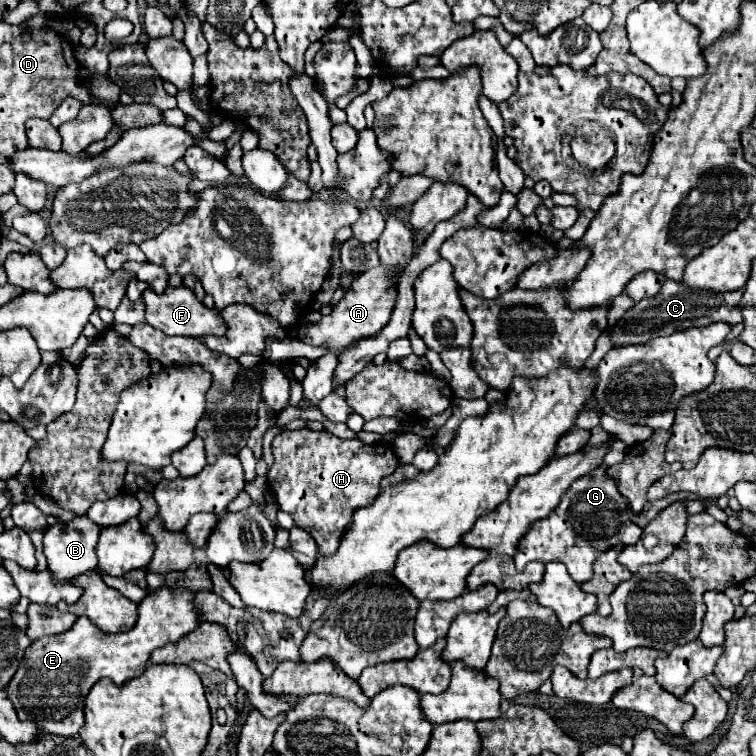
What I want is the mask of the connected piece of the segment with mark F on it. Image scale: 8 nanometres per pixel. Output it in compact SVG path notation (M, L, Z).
M168 286L164 294L156 294L154 290L146 290L142 294L144 302L146 302L146 322L158 330L162 330L168 336L224 336L226 334L226 326L224 322L220 322L220 312L216 312L214 308L206 308L200 300L196 300L196 296L192 294L192 290L188 290L186 286L180 288L172 288Z

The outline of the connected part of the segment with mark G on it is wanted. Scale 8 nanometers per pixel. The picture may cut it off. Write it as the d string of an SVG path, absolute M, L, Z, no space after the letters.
M596 468L586 476L580 476L576 484L568 488L568 494L560 500L556 510L536 522L528 536L520 540L516 552L516 568L524 568L528 562L562 562L566 564L570 576L582 584L592 578L594 560L608 548L616 544L636 544L642 536L642 528L636 526L628 516L628 500L620 494L616 478L612 478L604 468Z

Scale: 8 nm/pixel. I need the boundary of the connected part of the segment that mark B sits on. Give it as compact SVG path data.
M76 516L74 520L60 524L56 522L54 526L50 526L44 534L44 554L48 558L48 570L52 572L52 576L62 582L62 580L70 580L74 576L80 576L84 572L90 572L96 568L96 542L100 536L102 526L96 526L96 522L92 522L88 516Z

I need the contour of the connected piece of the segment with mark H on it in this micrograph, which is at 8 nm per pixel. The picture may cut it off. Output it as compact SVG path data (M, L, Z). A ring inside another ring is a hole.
M290 430L272 442L274 466L268 470L268 484L278 506L294 518L298 528L308 530L318 544L318 552L334 554L344 530L352 524L354 510L368 506L380 492L380 482L398 468L398 456L388 442L364 444L362 440L342 440L330 432Z

